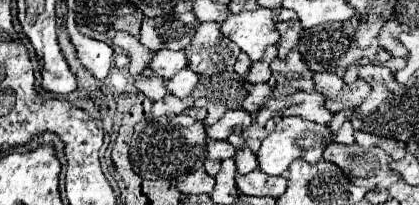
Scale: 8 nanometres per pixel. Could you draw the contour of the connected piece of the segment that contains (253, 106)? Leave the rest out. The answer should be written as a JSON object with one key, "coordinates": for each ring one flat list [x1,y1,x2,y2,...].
{"coordinates":[[266,83,252,85,252,89,248,91,246,99,242,101,242,109,248,111,248,113,256,113,264,105,264,101,270,97,270,93,272,93,272,89]]}

